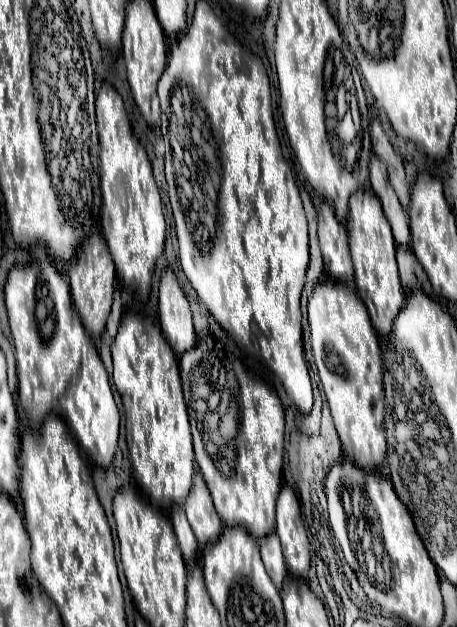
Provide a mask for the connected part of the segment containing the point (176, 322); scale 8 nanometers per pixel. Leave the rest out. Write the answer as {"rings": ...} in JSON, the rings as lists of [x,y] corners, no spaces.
{"rings":[[[166,269],[160,281],[158,317],[160,317],[160,329],[168,345],[176,353],[176,357],[190,351],[196,345],[196,333],[192,325],[190,307],[172,269]]]}

